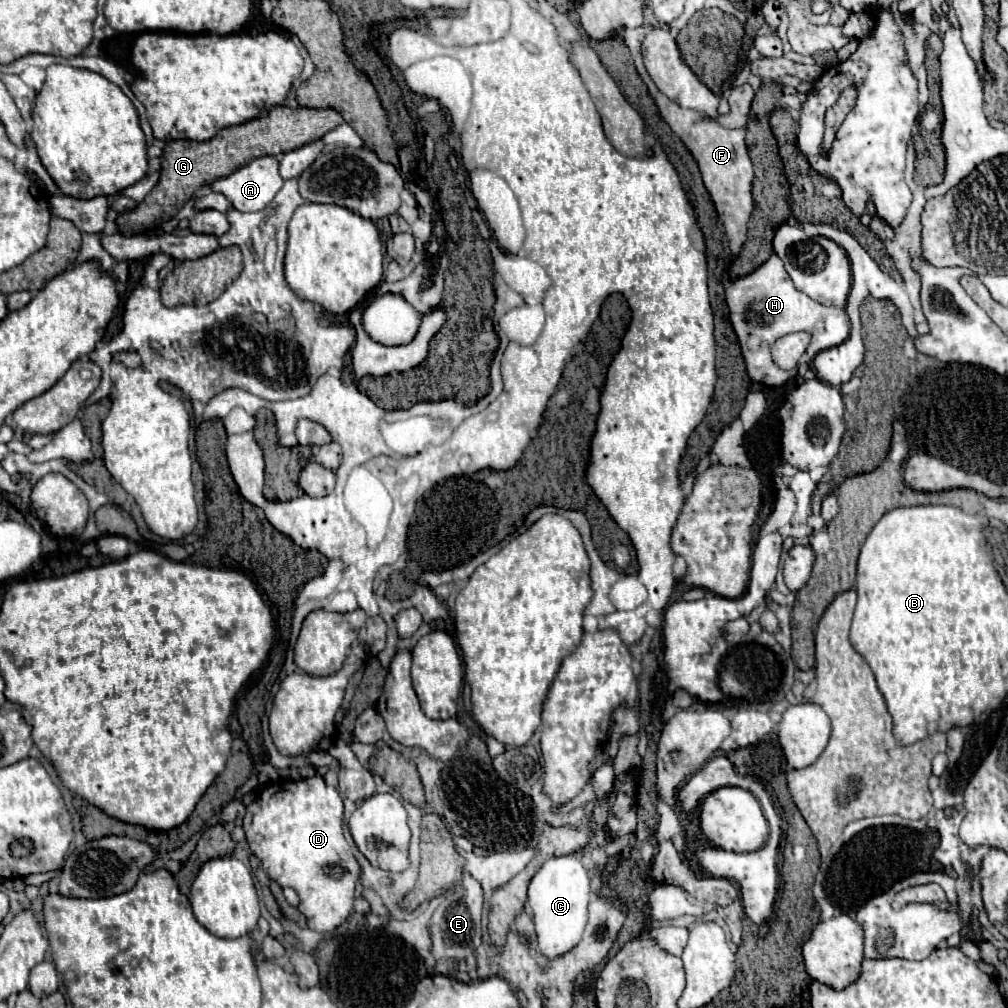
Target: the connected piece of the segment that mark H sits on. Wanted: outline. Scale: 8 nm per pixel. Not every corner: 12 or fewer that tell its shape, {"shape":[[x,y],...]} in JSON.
{"shape":[[782,259],[726,287],[750,379],[782,387],[776,339],[806,331],[800,363],[849,336],[844,309],[802,295]]}

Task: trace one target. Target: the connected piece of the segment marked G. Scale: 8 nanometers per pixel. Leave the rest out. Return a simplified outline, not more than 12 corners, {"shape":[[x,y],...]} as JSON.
{"shape":[[290,109],[172,141],[158,185],[118,233],[172,219],[194,193],[336,129],[336,109]]}

